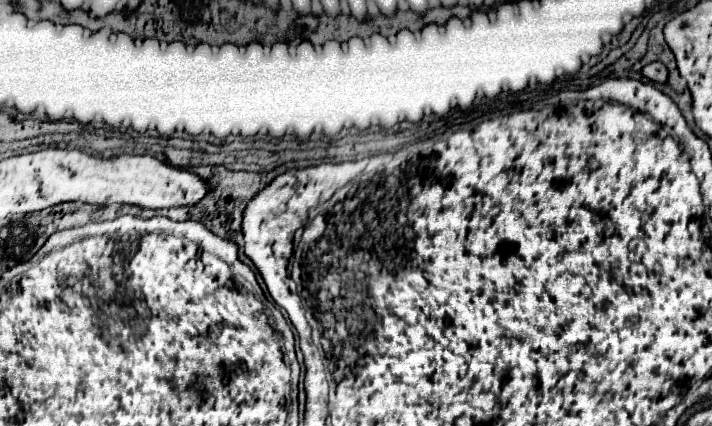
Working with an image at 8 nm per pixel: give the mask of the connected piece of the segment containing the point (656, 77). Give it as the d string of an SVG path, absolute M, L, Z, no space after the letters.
M650 62L642 68L642 74L648 78L648 80L654 80L654 82L666 82L668 78L668 70L662 62Z

